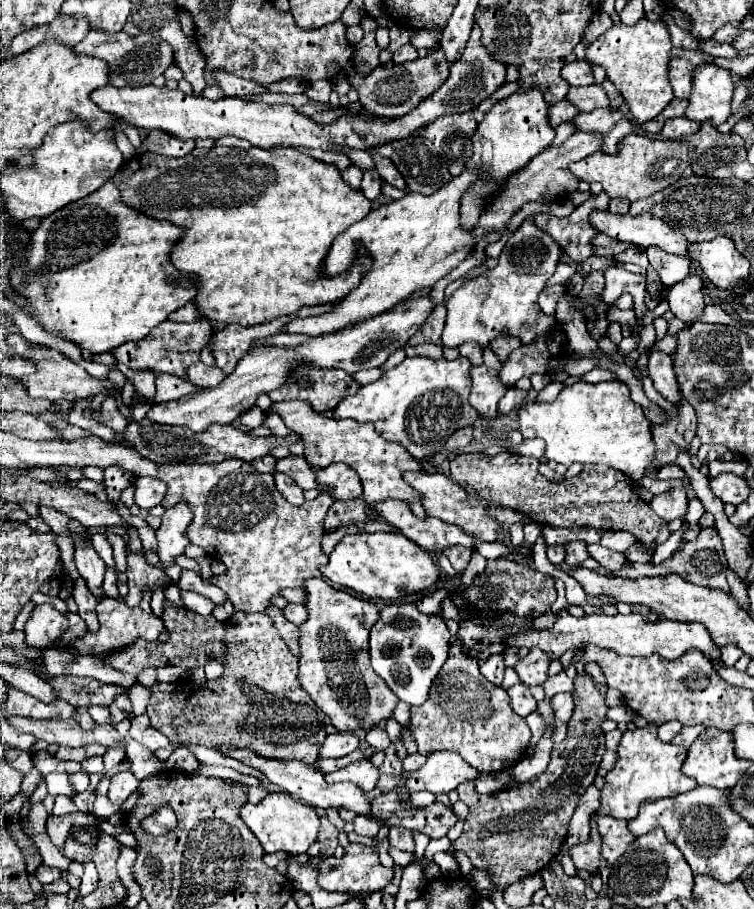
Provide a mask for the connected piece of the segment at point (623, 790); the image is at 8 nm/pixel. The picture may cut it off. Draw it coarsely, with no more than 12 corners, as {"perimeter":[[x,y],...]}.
{"perimeter":[[655,725],[625,731],[595,815],[635,819],[645,799],[697,787],[687,749]]}

